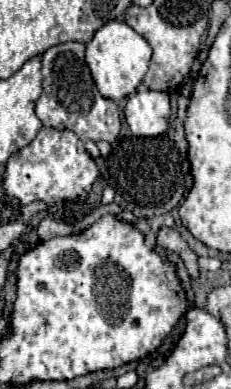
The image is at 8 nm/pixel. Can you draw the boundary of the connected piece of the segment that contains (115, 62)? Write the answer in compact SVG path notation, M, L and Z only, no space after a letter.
M120 20L106 22L86 44L86 62L92 72L92 78L100 94L114 102L120 102L122 98L130 96L138 88L138 84L142 82L148 70L150 56L152 56L150 44L136 30L132 30L126 22Z

